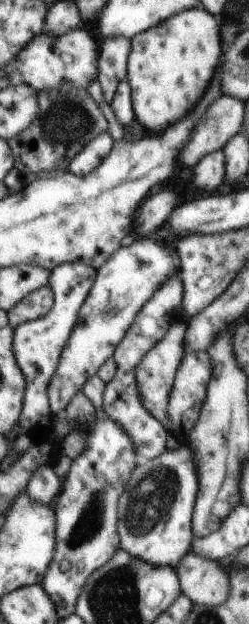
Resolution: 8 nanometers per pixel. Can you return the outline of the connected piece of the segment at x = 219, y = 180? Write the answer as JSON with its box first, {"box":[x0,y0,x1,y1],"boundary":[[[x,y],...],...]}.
{"box":[193,151,225,193],"boundary":[[[214,151],[199,161],[193,169],[193,185],[199,191],[213,193],[217,191],[225,181],[225,156],[224,151]]]}

